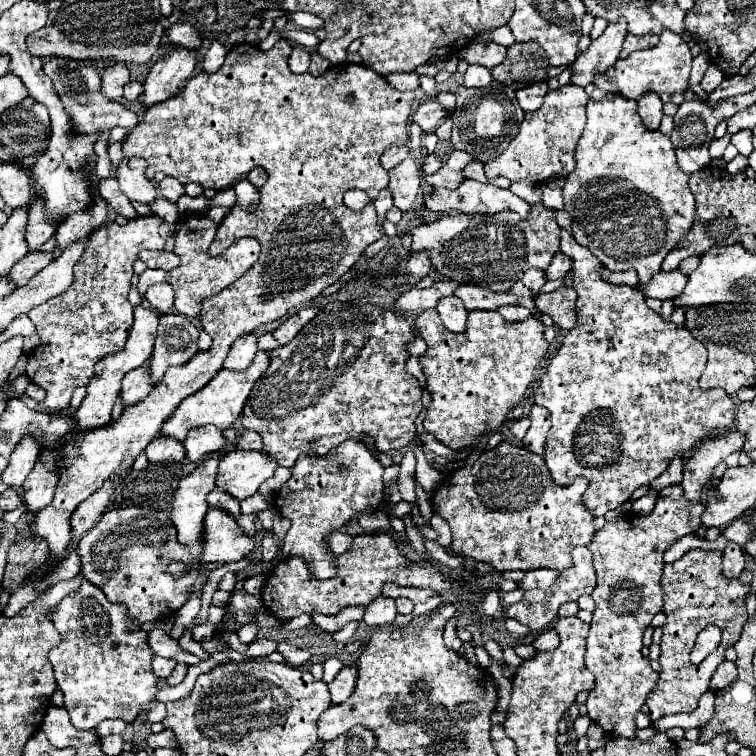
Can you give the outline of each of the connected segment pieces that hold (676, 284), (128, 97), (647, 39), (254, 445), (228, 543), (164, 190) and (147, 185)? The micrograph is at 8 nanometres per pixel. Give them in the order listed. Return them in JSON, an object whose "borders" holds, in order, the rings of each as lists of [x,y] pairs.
{"borders":[[[[672,270],[672,272],[658,272],[652,276],[648,286],[638,284],[636,288],[642,290],[646,298],[672,300],[674,296],[678,296],[678,292],[682,292],[684,286],[686,286],[686,274],[682,274],[680,270]]],[[[132,80],[132,82],[130,82],[130,84],[126,84],[126,88],[124,88],[124,100],[126,100],[126,102],[136,102],[136,100],[140,100],[142,92],[144,92],[142,84]]],[[[628,34],[624,44],[622,44],[622,52],[620,52],[620,58],[626,58],[630,56],[630,52],[636,52],[636,50],[646,50],[646,48],[652,48],[658,44],[658,36],[634,36],[634,34]]],[[[244,430],[236,440],[238,450],[262,450],[262,438],[256,432]]],[[[212,508],[204,518],[204,550],[202,564],[228,564],[242,560],[254,548],[254,538],[246,536],[236,520],[226,512]]],[[[164,178],[162,182],[160,182],[160,196],[164,196],[168,202],[178,202],[180,200],[180,196],[184,196],[186,192],[184,192],[184,184],[180,184],[178,180],[174,180],[174,178]]],[[[132,156],[124,158],[116,168],[116,180],[120,182],[122,192],[132,202],[150,204],[156,198],[156,188],[146,178],[146,166],[146,160],[142,160],[140,156]]]]}

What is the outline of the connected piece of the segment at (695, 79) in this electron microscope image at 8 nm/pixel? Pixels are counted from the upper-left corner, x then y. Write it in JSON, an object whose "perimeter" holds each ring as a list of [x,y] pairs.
{"perimeter":[[[700,54],[700,56],[694,58],[694,62],[692,62],[692,74],[690,74],[690,82],[692,84],[698,84],[702,80],[708,64],[710,64],[710,60],[708,60],[706,54]]]}

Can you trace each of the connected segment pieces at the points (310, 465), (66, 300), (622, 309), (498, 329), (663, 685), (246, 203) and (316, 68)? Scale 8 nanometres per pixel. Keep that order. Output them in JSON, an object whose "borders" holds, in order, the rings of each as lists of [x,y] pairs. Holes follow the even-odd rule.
{"borders":[[[[346,440],[330,456],[304,456],[292,468],[290,480],[274,498],[282,516],[292,520],[292,528],[284,538],[284,558],[304,556],[310,572],[320,580],[336,576],[334,554],[326,548],[324,536],[348,524],[348,520],[364,510],[376,510],[384,504],[384,466],[374,458],[366,444]]],[[[138,216],[124,226],[108,222],[98,232],[92,232],[82,260],[74,266],[74,284],[64,294],[28,312],[42,344],[30,354],[26,376],[46,390],[42,402],[46,410],[66,410],[72,390],[88,384],[90,376],[94,376],[96,362],[124,348],[134,320],[132,304],[128,302],[132,264],[138,260],[140,250],[164,248],[164,238],[158,234],[160,222],[156,216]]],[[[562,230],[560,252],[574,260],[572,274],[574,290],[578,292],[578,320],[540,378],[534,404],[544,406],[552,416],[544,454],[552,478],[564,486],[576,476],[588,478],[590,488],[584,494],[584,504],[596,516],[604,516],[608,510],[630,500],[636,488],[658,478],[676,454],[686,454],[704,438],[732,428],[736,406],[728,394],[700,390],[698,380],[708,362],[708,352],[686,328],[664,322],[662,316],[646,306],[642,292],[634,292],[630,286],[604,282],[600,278],[602,264],[598,264],[596,256],[586,246],[576,244],[566,230]]],[[[426,310],[416,318],[416,328],[420,338],[428,344],[426,356],[420,358],[432,396],[432,406],[428,406],[424,428],[452,450],[462,450],[464,446],[470,446],[478,436],[488,430],[496,430],[506,422],[510,410],[522,400],[526,388],[530,386],[534,368],[548,350],[544,324],[536,316],[528,316],[526,320],[512,324],[502,320],[498,312],[470,312],[466,332],[454,334],[444,328],[436,310]]],[[[690,550],[686,552],[680,560],[666,564],[664,572],[662,572],[662,594],[664,594],[664,614],[666,614],[666,624],[662,626],[664,634],[662,634],[662,642],[660,642],[660,680],[654,686],[654,692],[650,692],[650,696],[646,698],[642,712],[654,722],[662,716],[668,714],[680,714],[680,712],[692,712],[698,706],[700,696],[708,690],[708,682],[710,682],[710,674],[714,674],[716,666],[724,660],[724,650],[734,646],[742,634],[742,626],[748,620],[748,612],[746,612],[746,596],[750,592],[750,584],[742,584],[738,578],[730,580],[722,574],[722,550]],[[708,624],[714,624],[722,630],[722,642],[718,646],[716,652],[712,652],[702,664],[692,664],[690,662],[690,650],[696,642],[696,636],[700,630],[704,630]]],[[[246,178],[238,180],[234,184],[234,190],[236,190],[236,196],[238,196],[238,200],[236,200],[238,206],[250,208],[250,206],[258,204],[258,188],[254,188]]],[[[312,54],[312,64],[310,64],[310,72],[312,72],[314,76],[318,76],[318,74],[326,72],[326,70],[328,70],[330,66],[332,66],[332,62],[330,62],[330,60],[322,58],[320,54]]]]}

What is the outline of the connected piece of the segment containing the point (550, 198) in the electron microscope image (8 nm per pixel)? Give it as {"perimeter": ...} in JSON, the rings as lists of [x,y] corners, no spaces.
{"perimeter":[[[554,178],[554,180],[546,180],[546,184],[542,184],[542,202],[552,210],[564,209],[564,198],[562,198],[562,186],[564,186],[564,178]]]}

